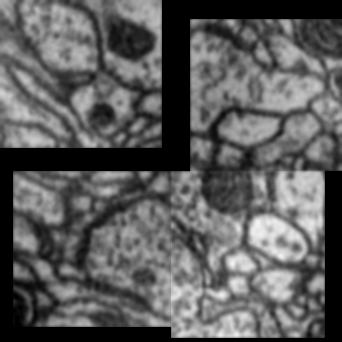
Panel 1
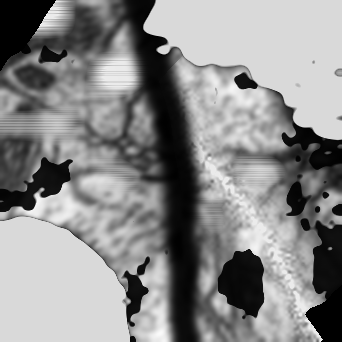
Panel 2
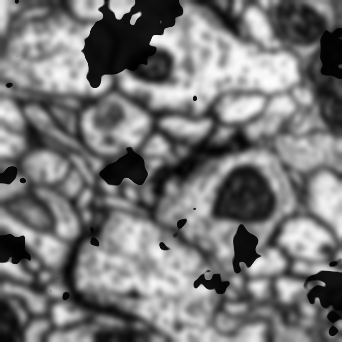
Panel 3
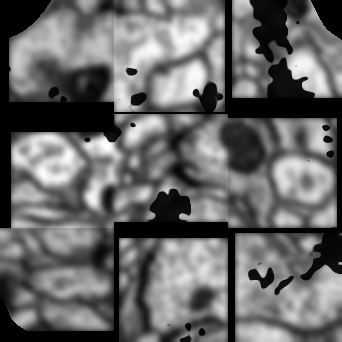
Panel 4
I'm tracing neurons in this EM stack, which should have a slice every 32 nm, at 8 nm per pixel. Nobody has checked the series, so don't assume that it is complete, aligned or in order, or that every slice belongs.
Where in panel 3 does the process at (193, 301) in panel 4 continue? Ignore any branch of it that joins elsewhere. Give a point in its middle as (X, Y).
(138, 268)

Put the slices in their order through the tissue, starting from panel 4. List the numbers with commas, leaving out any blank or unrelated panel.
4, 1, 3, 2

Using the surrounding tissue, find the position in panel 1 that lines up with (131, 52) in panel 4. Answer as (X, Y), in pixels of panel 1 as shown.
(221, 82)

